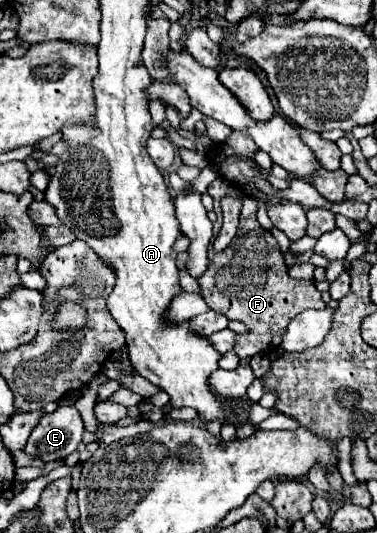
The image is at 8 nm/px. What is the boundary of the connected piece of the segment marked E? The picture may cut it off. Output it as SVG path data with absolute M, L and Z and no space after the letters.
M73 406L45 414L33 428L23 452L43 462L67 458L83 438L83 420Z

